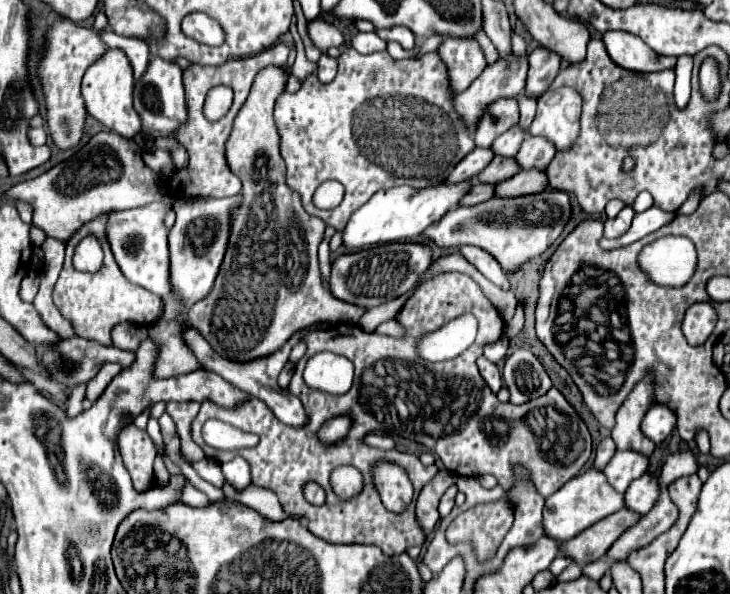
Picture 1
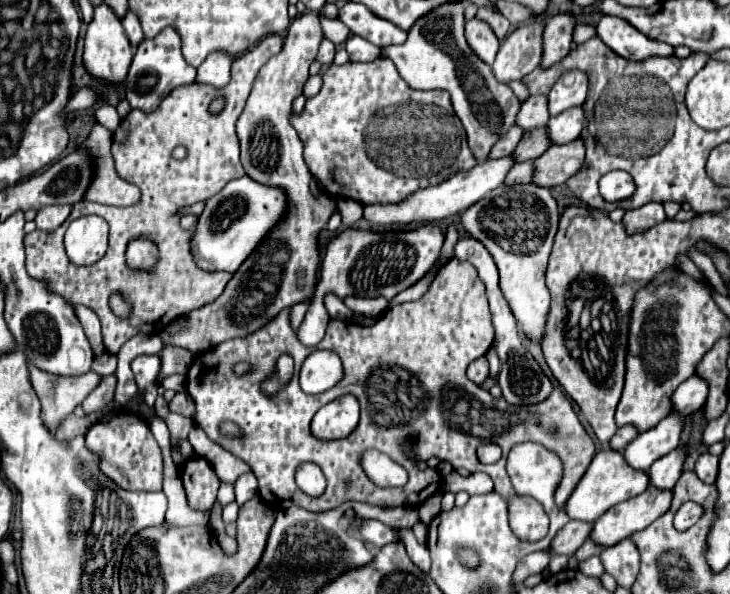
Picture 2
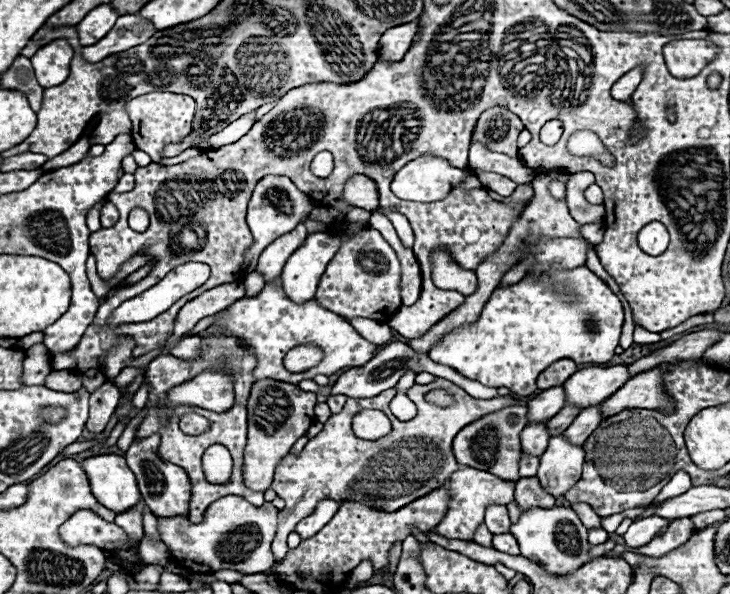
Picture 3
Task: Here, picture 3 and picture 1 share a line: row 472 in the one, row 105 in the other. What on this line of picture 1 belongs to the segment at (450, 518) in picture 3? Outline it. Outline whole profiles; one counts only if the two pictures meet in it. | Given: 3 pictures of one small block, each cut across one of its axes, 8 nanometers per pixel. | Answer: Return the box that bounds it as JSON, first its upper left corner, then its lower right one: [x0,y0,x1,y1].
[454,54,528,130]

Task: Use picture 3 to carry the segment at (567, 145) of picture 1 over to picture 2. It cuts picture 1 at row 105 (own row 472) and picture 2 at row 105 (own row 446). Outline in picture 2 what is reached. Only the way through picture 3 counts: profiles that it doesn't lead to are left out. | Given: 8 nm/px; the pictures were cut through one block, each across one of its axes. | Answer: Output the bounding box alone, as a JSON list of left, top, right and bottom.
[548,70,588,116]

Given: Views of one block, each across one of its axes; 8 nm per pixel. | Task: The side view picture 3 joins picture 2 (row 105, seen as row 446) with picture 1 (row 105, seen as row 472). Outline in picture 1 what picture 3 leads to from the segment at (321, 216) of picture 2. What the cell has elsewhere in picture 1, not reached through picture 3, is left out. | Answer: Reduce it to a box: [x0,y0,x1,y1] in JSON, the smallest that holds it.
[152,66,366,378]

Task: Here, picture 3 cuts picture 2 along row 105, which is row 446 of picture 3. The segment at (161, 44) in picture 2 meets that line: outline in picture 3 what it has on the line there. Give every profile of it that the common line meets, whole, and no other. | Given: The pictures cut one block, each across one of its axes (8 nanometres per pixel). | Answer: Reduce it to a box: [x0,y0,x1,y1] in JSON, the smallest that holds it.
[126,434,192,518]

